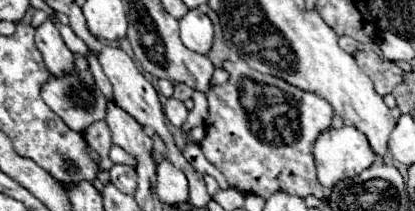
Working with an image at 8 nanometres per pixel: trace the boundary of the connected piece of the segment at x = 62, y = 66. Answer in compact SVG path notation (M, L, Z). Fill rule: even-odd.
M45 21L35 29L35 43L53 77L73 75L75 55L67 49L67 45L59 35L59 29L51 21Z

